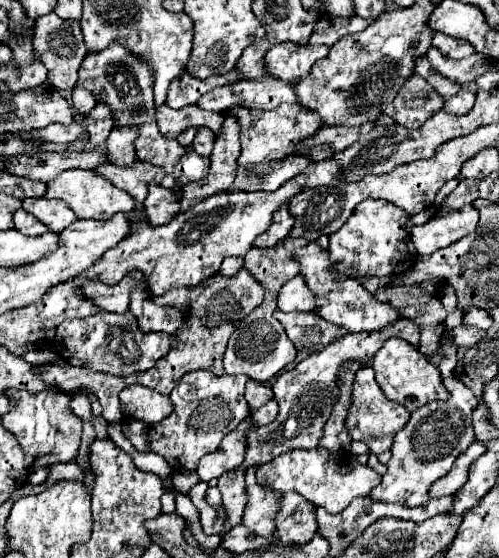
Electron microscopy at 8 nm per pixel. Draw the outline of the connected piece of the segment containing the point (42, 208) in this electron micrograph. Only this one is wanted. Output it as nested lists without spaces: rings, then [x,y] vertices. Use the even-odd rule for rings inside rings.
[[[25,198],[23,210],[39,218],[51,232],[63,232],[71,222],[75,222],[75,214],[61,200],[47,198]]]

